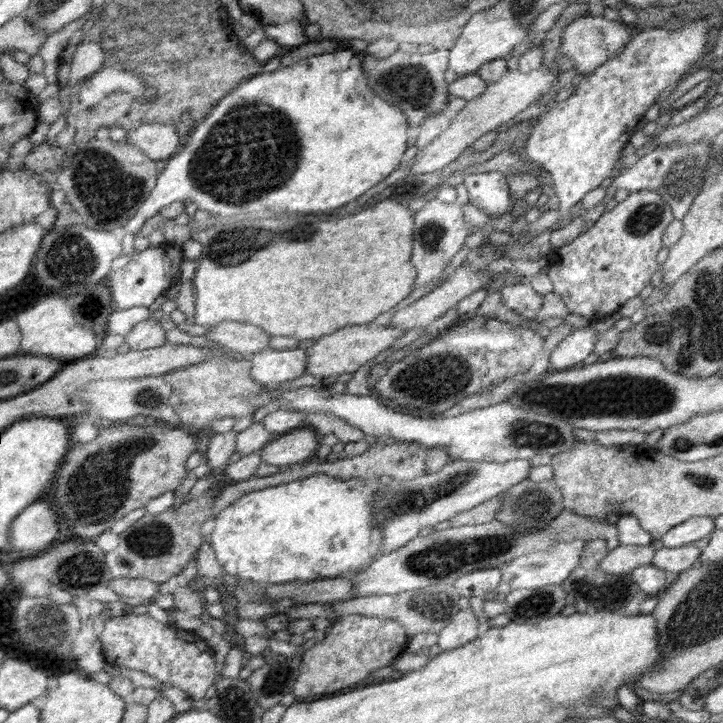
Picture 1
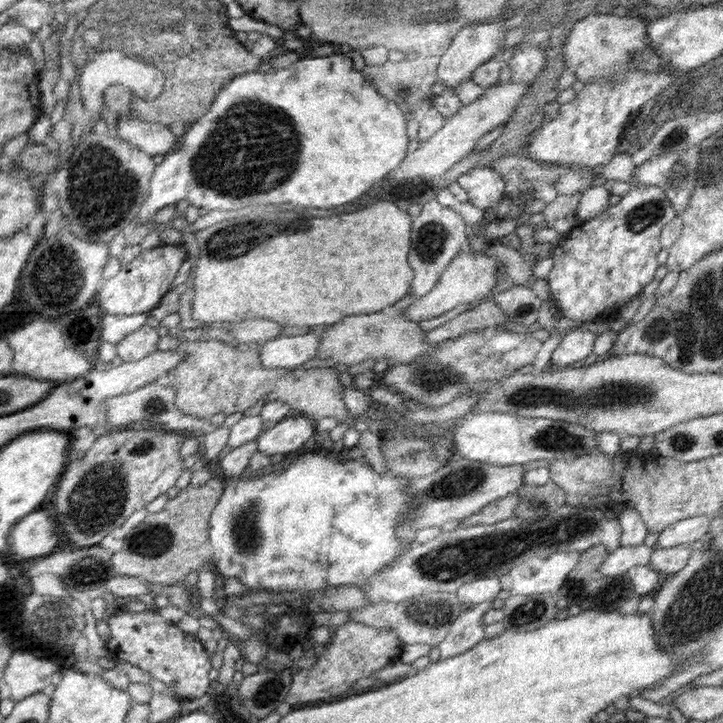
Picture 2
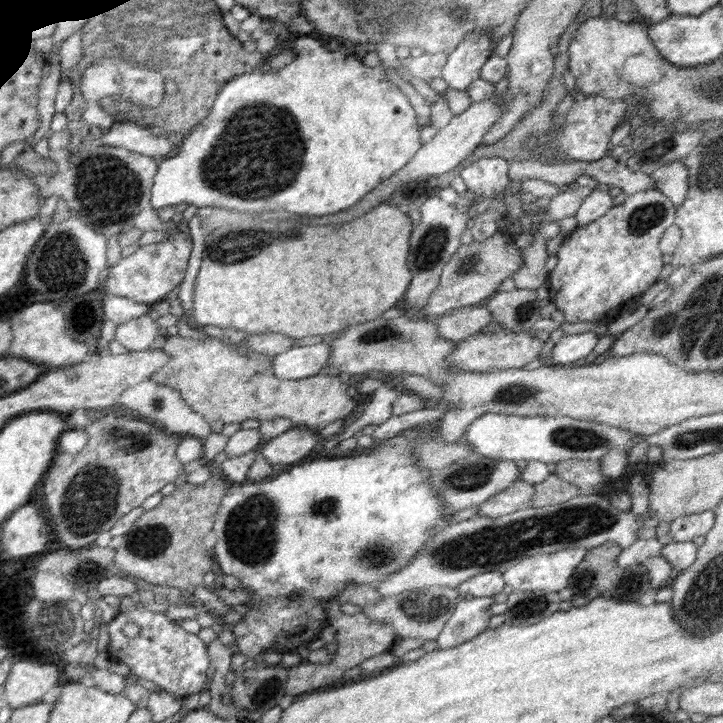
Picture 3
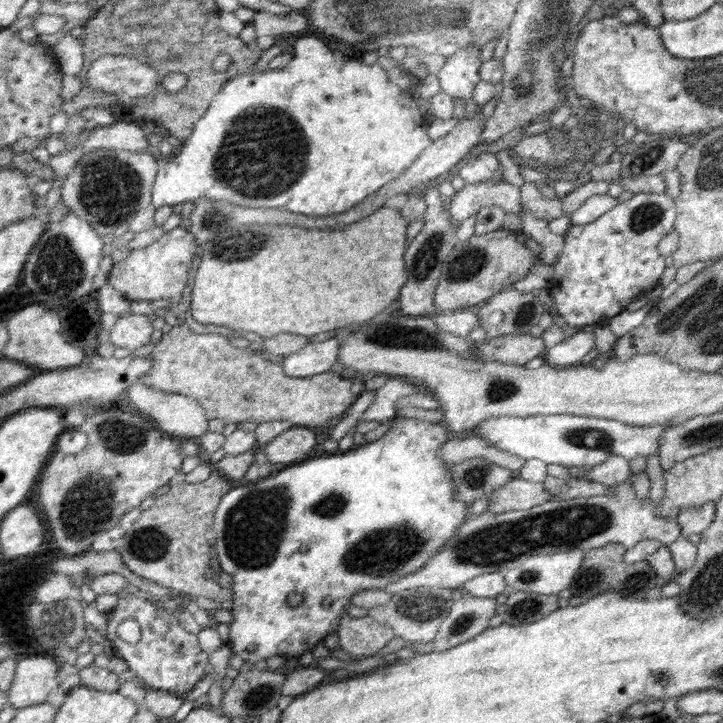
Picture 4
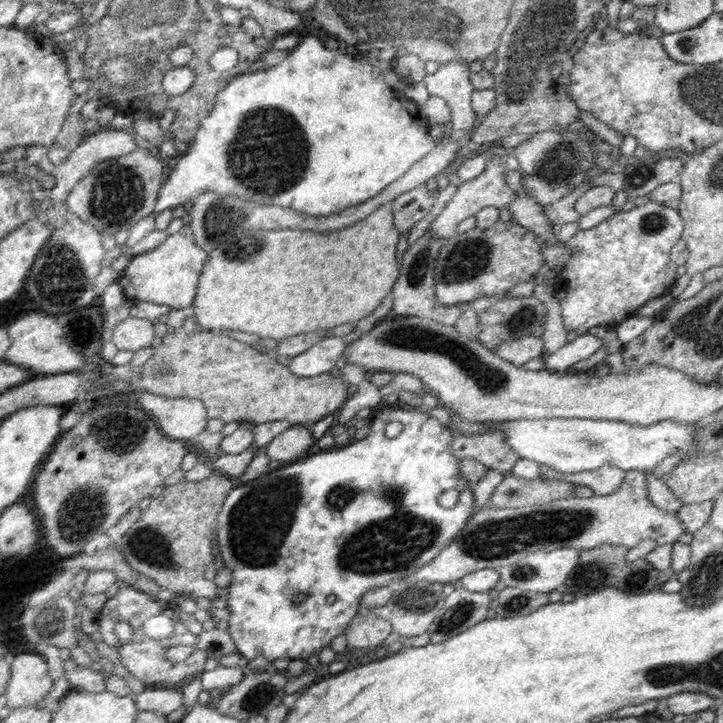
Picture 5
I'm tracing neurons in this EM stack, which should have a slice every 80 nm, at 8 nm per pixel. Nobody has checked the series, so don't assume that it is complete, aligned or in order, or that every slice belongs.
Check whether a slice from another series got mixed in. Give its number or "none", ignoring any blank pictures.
none

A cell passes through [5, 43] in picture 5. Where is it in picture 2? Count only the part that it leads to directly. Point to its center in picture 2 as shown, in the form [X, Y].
[3, 99]

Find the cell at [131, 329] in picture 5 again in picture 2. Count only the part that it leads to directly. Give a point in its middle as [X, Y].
[141, 344]

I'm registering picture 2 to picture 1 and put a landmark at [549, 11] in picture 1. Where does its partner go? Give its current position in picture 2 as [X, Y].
[548, 11]

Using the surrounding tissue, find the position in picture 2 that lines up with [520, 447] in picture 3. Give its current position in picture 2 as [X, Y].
[520, 450]

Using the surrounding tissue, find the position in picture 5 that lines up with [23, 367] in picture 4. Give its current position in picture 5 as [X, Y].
[30, 369]

